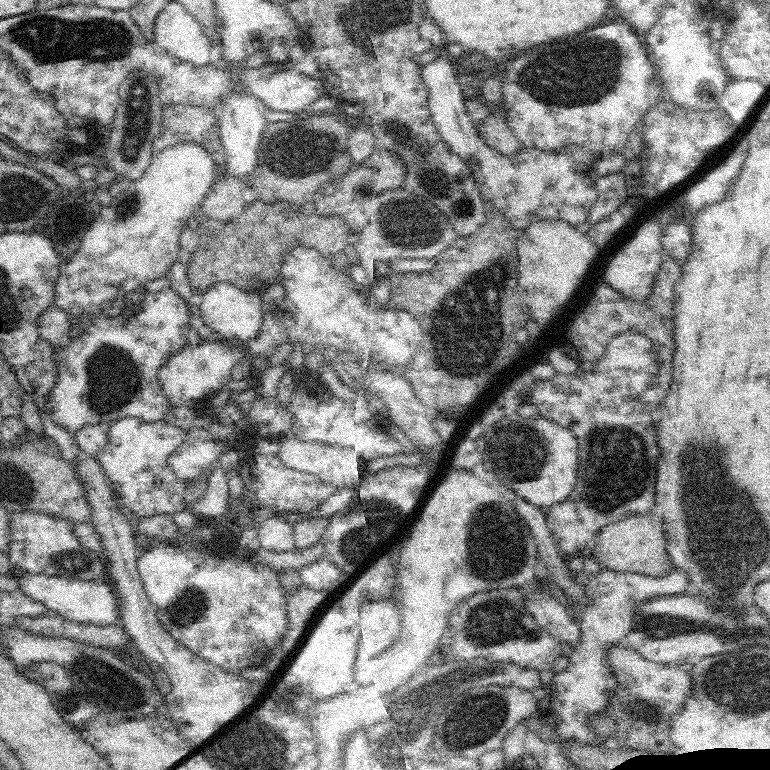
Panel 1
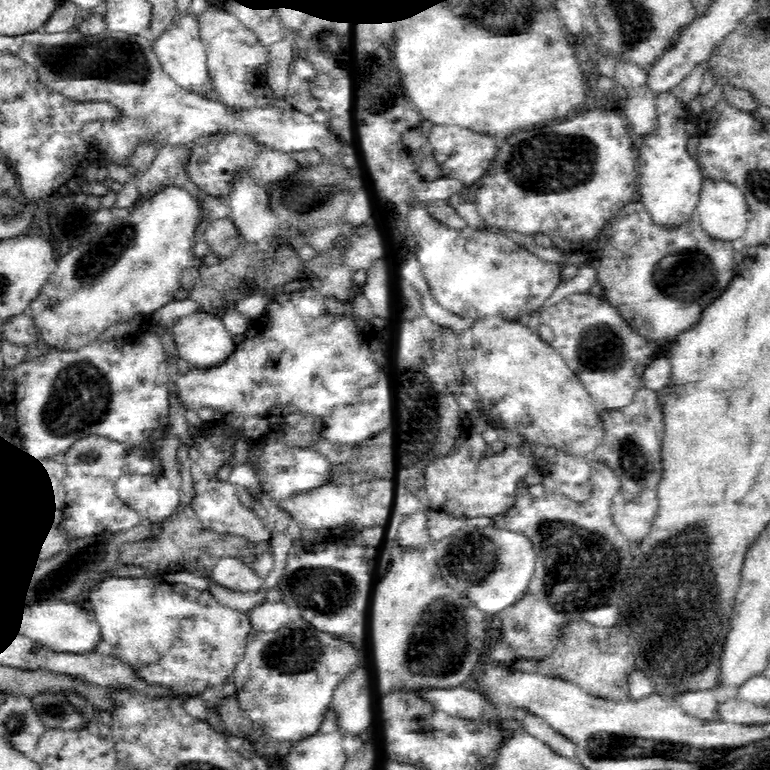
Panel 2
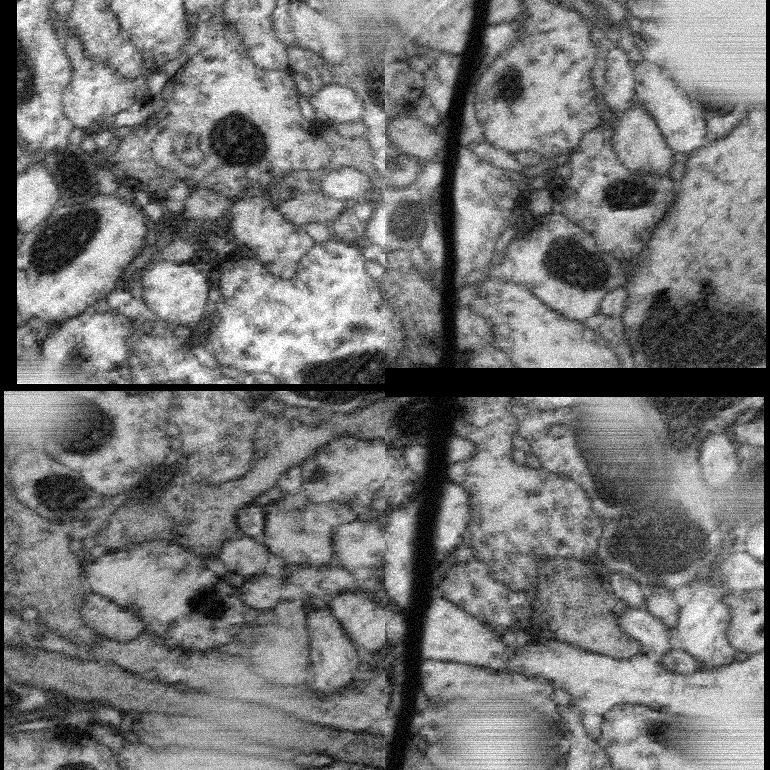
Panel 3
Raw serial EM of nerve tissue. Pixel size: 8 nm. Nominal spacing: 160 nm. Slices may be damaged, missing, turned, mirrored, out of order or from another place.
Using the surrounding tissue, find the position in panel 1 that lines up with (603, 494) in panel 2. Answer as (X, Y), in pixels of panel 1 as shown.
(628, 381)

